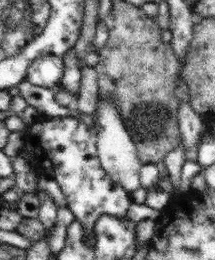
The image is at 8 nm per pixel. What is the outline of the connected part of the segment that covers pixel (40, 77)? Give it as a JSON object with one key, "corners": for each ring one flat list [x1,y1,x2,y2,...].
{"corners":[[52,53,33,60,27,69,26,80,39,87,55,90,64,74,64,59]]}

